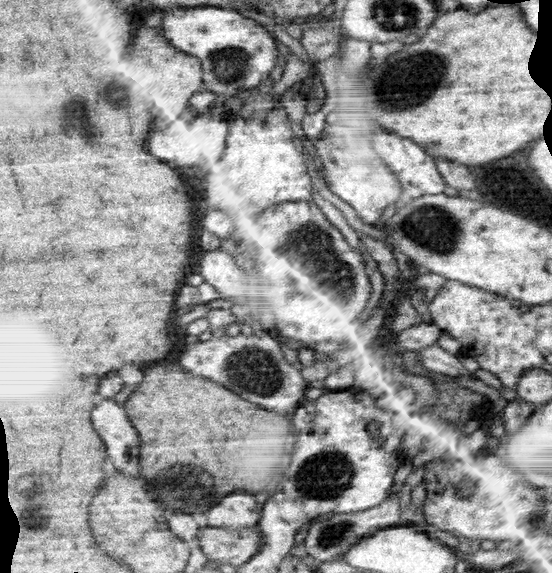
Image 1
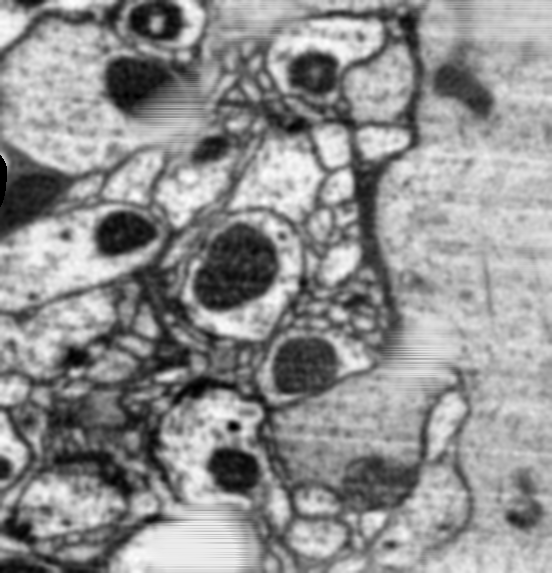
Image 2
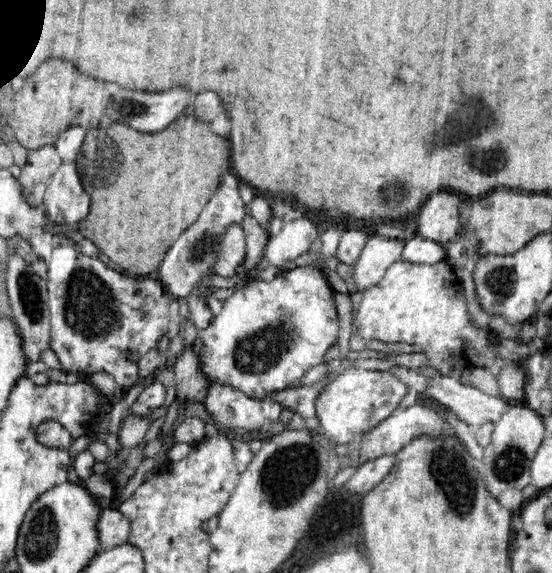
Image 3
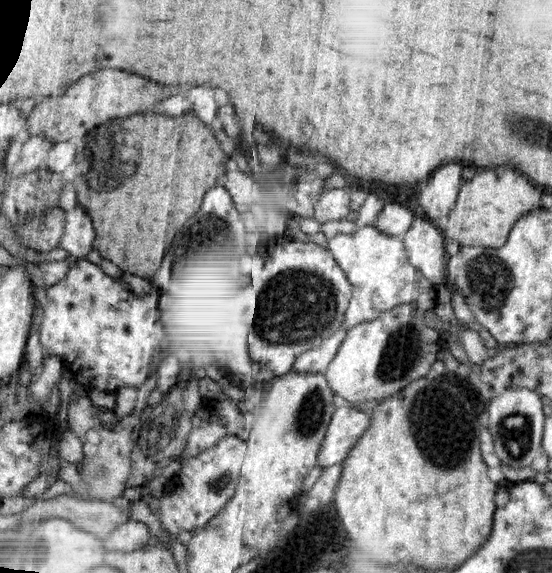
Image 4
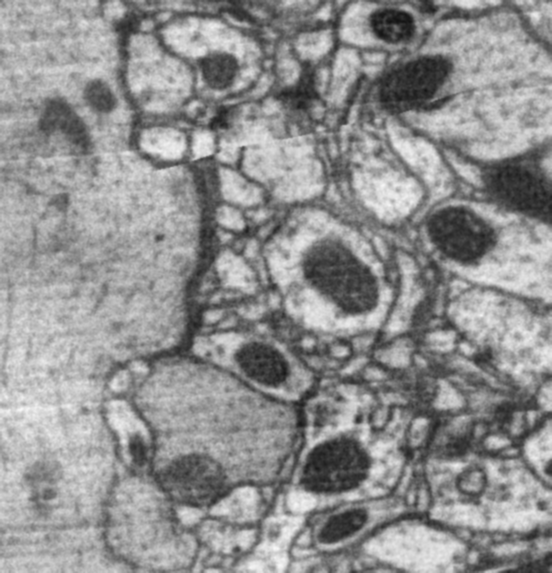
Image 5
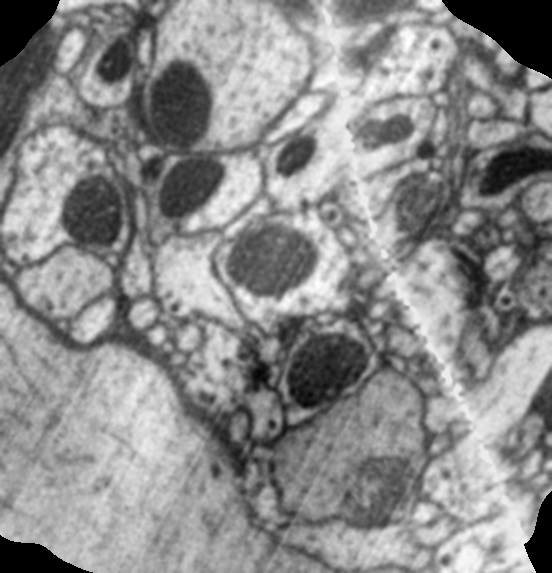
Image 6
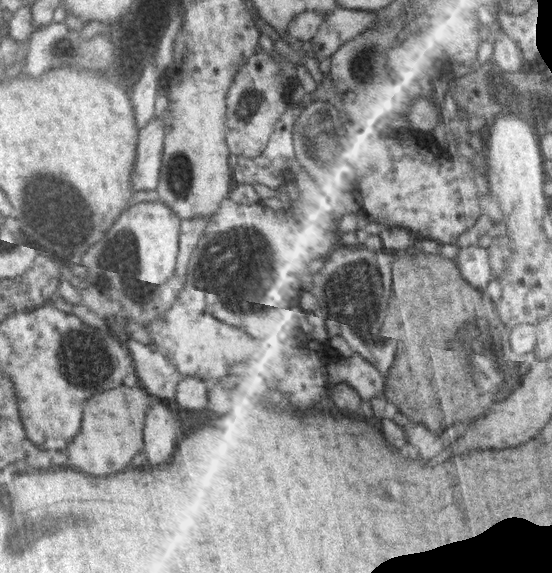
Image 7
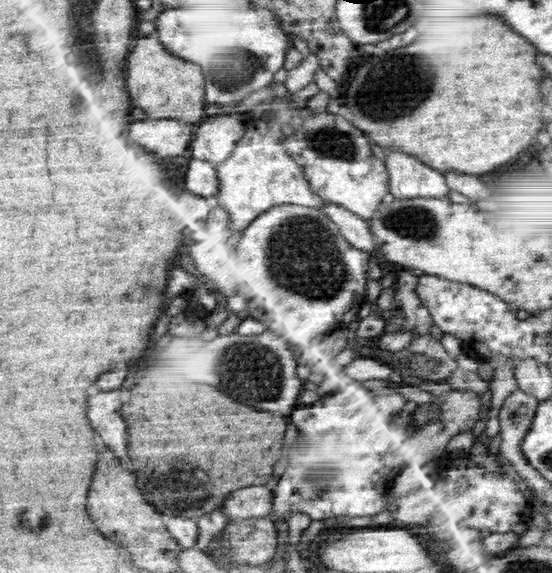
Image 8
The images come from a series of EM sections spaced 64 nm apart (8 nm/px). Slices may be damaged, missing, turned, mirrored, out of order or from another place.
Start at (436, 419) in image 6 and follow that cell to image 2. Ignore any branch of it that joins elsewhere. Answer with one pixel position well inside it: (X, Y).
(308, 500)

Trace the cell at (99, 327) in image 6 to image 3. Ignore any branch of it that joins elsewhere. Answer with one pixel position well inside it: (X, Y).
(439, 223)

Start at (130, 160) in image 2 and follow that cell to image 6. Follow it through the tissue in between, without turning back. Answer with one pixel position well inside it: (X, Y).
(307, 105)

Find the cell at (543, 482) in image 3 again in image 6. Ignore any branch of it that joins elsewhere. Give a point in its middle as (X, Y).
(69, 50)

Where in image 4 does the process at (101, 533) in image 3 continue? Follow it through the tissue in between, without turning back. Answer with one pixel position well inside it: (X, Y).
(133, 536)

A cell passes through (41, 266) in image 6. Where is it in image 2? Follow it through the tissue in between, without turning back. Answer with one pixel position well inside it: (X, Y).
(376, 92)

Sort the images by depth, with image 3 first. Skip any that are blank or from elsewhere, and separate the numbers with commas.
3, 5, 1, 2, 8, 4, 7, 6

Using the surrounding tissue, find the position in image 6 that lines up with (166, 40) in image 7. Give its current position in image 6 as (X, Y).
(371, 27)

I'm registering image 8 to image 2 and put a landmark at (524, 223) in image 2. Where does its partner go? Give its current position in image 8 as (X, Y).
(32, 230)

